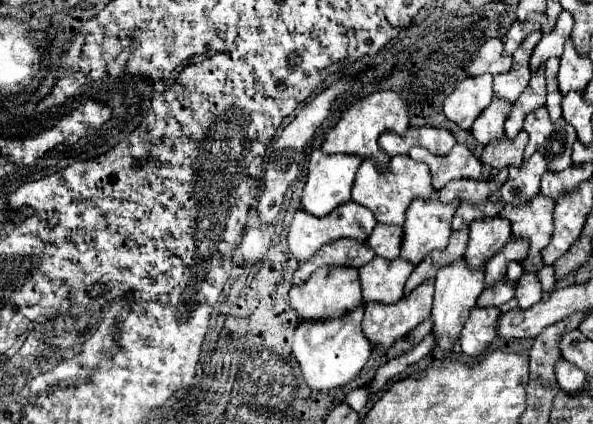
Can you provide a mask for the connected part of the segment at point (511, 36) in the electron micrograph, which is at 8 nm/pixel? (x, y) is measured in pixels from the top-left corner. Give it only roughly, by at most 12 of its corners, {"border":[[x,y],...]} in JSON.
{"border":[[515,21],[503,37],[505,55],[513,55],[519,43],[539,31],[539,23]]}

